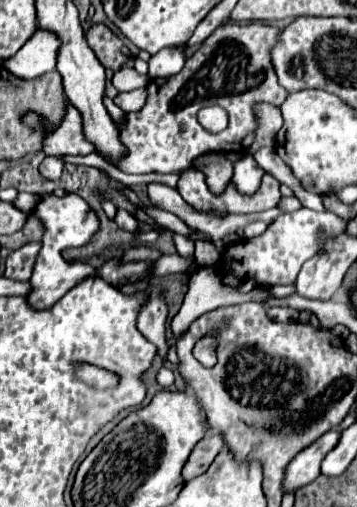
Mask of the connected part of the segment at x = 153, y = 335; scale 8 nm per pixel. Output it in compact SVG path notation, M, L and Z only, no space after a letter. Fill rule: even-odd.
M150 291L150 301L142 307L138 315L138 329L146 339L150 339L158 347L158 355L165 361L168 360L168 345L164 335L166 315L168 315L168 307L164 299L156 291Z

